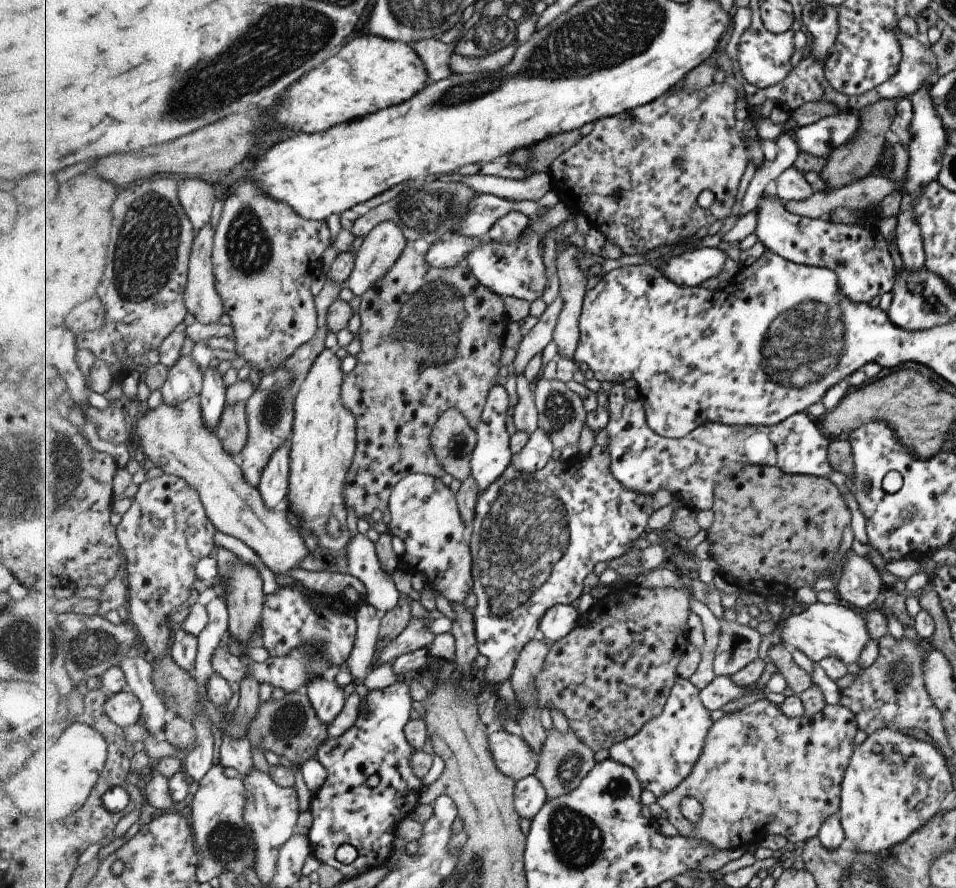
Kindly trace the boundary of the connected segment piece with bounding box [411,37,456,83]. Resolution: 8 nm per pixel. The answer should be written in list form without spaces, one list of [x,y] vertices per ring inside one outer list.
[[[437,37],[418,40],[411,45],[426,62],[430,82],[439,82],[453,74],[450,56],[456,50],[456,45],[447,44]]]

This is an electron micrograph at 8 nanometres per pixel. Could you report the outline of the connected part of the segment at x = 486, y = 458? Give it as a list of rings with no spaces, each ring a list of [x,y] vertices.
[[[496,384],[490,392],[485,410],[482,414],[482,421],[477,425],[478,443],[472,454],[472,473],[477,479],[480,492],[490,486],[512,465],[513,452],[510,447],[512,435],[507,430],[507,416],[509,416],[509,392],[504,385]]]

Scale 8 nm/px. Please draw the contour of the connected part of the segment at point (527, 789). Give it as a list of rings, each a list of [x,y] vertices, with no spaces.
[[[537,775],[528,776],[517,783],[516,807],[522,818],[531,820],[545,806],[548,799],[546,786]]]

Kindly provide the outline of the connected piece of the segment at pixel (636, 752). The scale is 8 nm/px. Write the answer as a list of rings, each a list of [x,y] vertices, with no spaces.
[[[679,676],[663,712],[652,718],[635,736],[610,749],[609,758],[633,768],[644,788],[660,799],[677,789],[694,772],[714,724],[710,710],[702,701],[700,688],[691,679]]]

